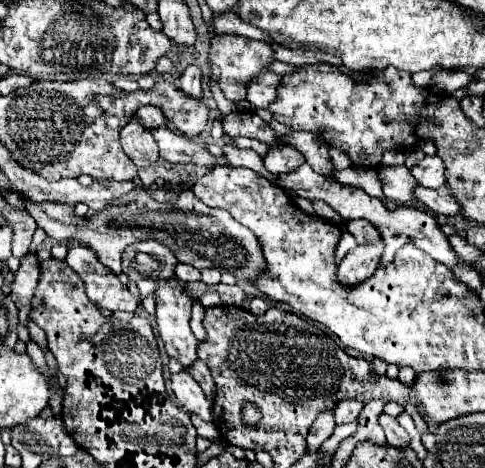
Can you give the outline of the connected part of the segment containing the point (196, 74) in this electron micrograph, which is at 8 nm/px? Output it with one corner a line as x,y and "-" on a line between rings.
188,66
182,76
180,76
180,90
182,92
188,92
188,96
196,96
200,98
202,96
202,72
198,66

